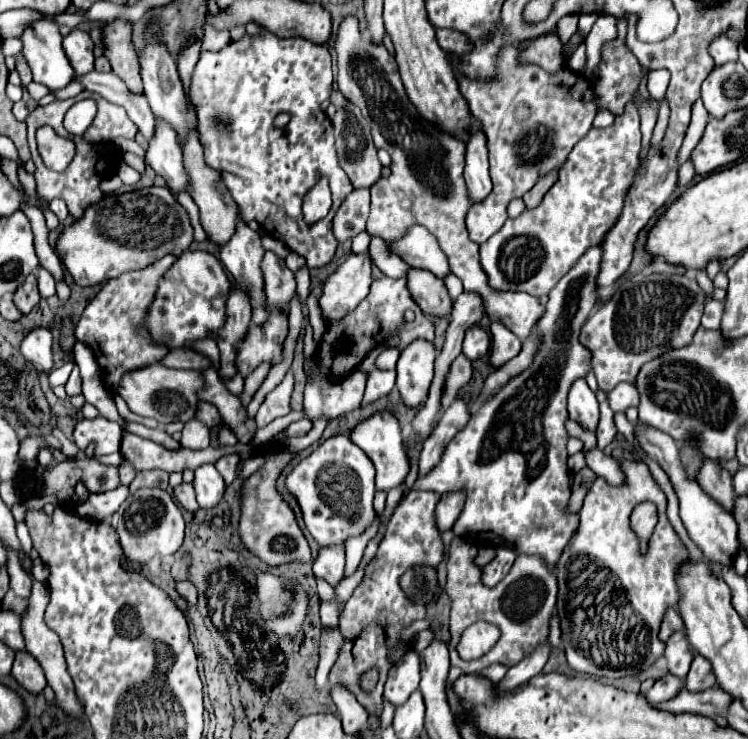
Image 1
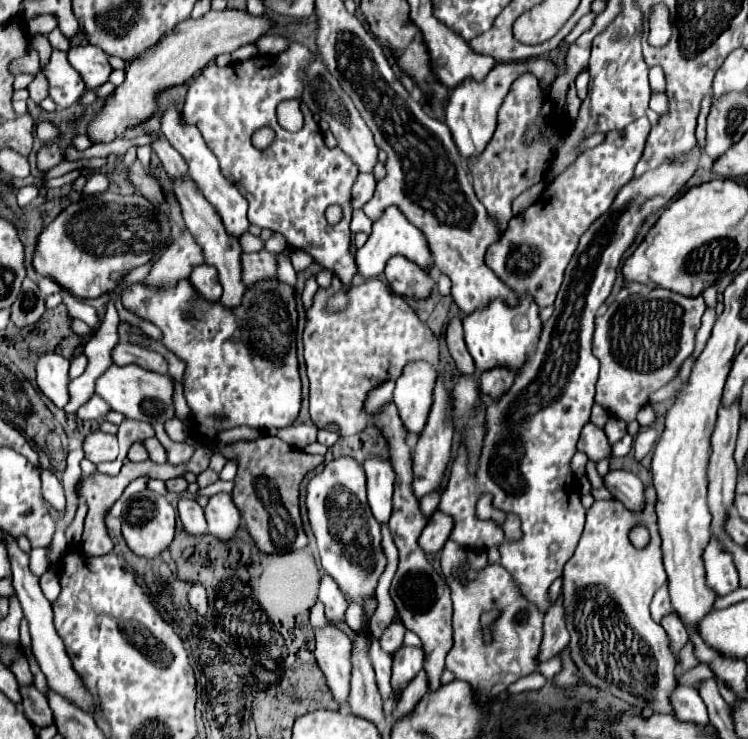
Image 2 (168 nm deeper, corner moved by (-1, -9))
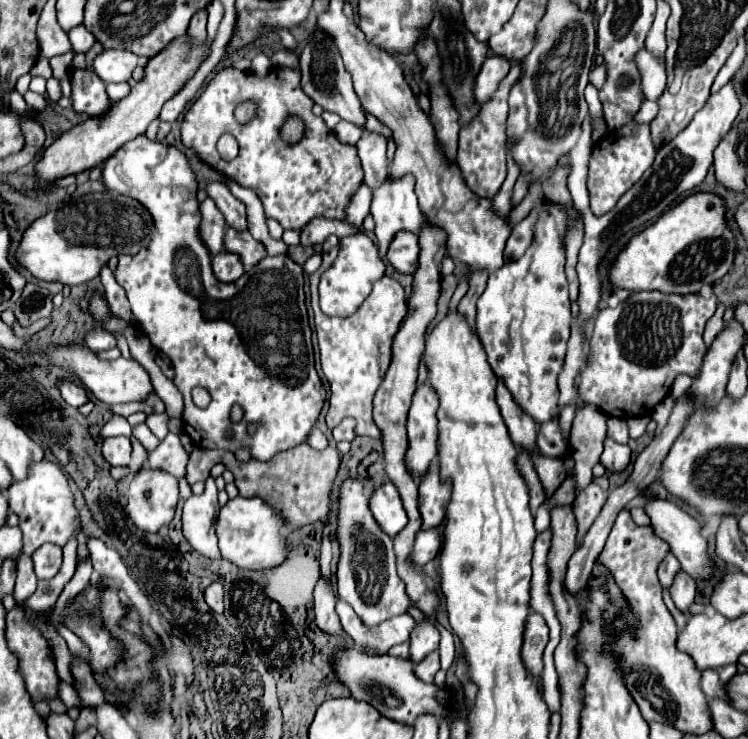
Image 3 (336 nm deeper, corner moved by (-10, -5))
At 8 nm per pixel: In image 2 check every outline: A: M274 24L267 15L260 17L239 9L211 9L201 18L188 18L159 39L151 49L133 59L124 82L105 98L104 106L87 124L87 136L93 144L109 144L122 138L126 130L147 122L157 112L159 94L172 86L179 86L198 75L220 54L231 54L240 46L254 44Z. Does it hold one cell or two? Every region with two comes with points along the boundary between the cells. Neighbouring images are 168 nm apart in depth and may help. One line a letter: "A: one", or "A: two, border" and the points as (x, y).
A: one

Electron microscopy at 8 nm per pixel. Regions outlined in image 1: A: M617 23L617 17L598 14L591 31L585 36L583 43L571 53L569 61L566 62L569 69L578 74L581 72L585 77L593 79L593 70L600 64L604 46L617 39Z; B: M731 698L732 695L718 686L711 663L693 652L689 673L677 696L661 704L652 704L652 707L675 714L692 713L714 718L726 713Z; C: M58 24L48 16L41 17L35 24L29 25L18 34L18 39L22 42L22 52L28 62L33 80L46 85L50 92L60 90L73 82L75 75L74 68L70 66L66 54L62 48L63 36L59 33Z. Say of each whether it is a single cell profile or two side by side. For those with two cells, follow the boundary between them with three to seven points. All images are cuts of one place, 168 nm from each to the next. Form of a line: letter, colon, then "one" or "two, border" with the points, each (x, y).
A: two, border (583, 41), (586, 61), (585, 67), (580, 71)
B: two, border (684, 684), (687, 688), (694, 691), (704, 690), (709, 686), (717, 684)
C: one

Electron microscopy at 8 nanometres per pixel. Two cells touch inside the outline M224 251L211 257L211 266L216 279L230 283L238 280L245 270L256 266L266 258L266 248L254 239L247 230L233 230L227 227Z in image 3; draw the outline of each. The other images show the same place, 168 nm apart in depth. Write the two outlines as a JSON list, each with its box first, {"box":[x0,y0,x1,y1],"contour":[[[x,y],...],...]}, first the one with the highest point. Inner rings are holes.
[{"box":[224,227,266,270],"contour":[[[227,227],[224,238],[225,251],[239,255],[245,270],[256,266],[263,258],[266,258],[266,248],[261,242],[254,239],[247,230],[233,230]]]},{"box":[211,250,245,283],"contour":[[[225,250],[211,257],[211,266],[215,278],[225,283],[238,280],[245,271],[239,255]]]}]

